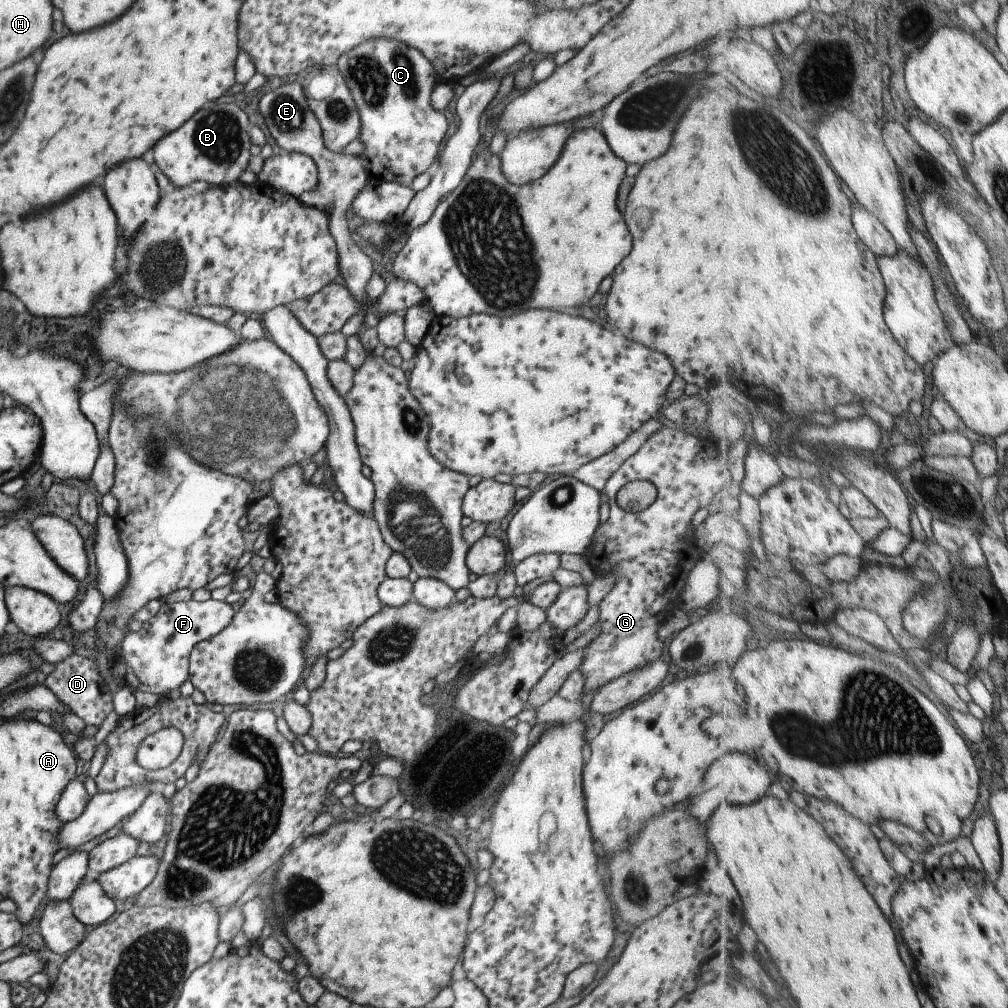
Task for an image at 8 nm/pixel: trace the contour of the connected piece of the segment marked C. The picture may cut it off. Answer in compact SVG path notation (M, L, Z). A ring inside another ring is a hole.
M376 38L360 44L336 64L350 86L352 97L359 109L361 134L359 140L365 145L365 152L358 155L359 161L375 180L392 178L394 181L410 186L416 176L431 172L438 158L440 143L446 136L448 122L442 112L431 106L432 88L437 84L432 64L413 47L398 40Z

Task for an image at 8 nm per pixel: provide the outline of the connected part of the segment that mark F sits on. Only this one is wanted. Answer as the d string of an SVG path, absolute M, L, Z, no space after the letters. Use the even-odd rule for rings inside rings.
M162 600L158 612L143 622L142 628L132 631L115 652L116 663L125 664L126 686L132 692L150 692L167 697L171 690L180 688L191 676L191 651L196 644L218 635L234 617L234 610L225 601L206 600L166 602Z

